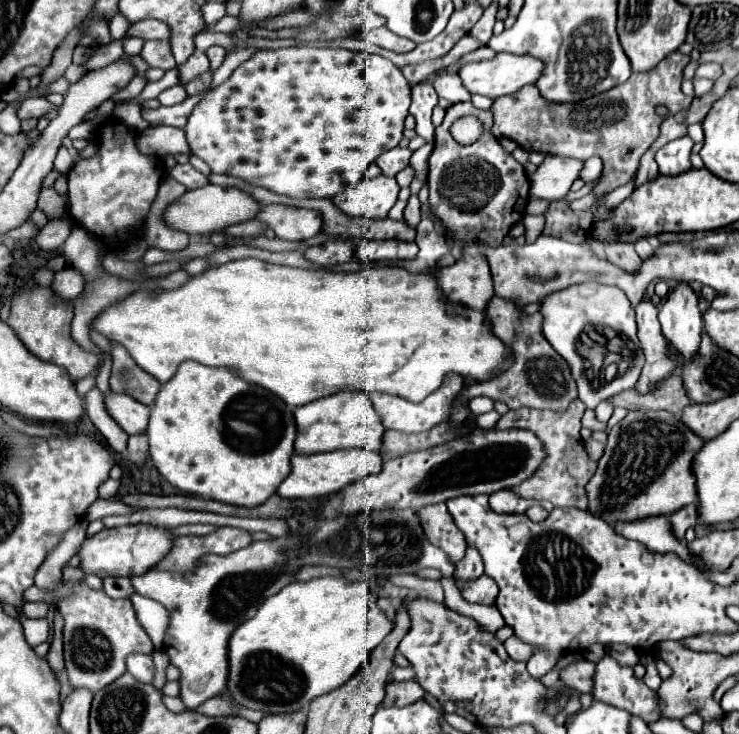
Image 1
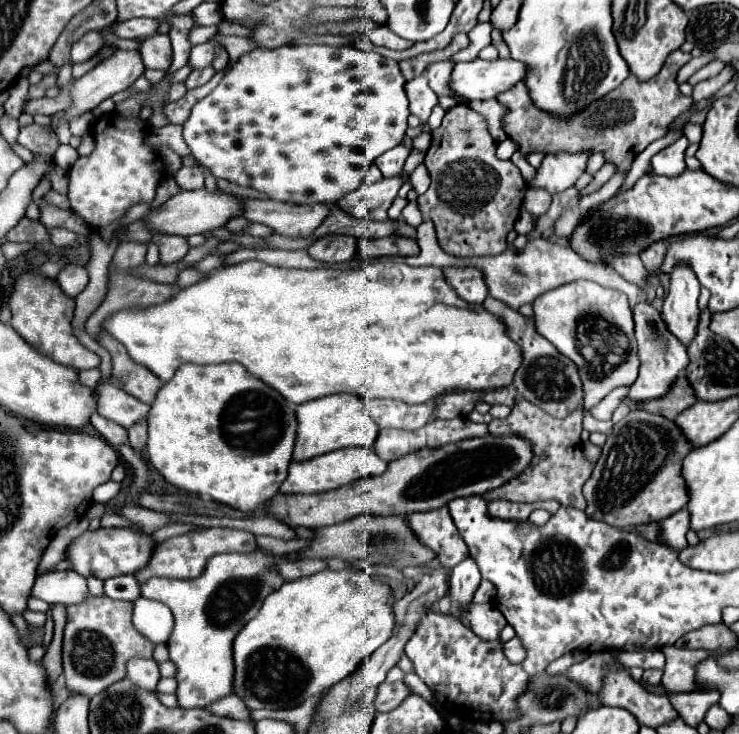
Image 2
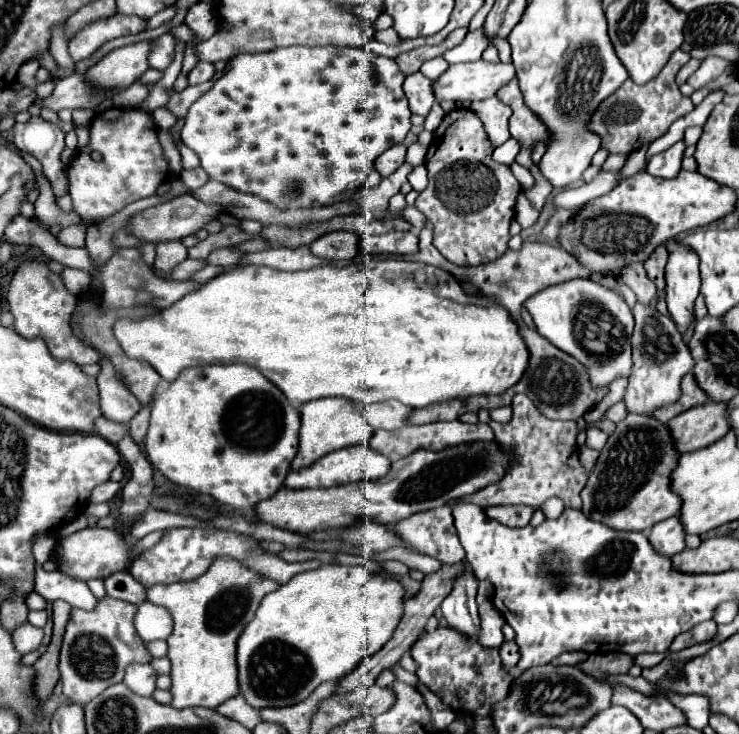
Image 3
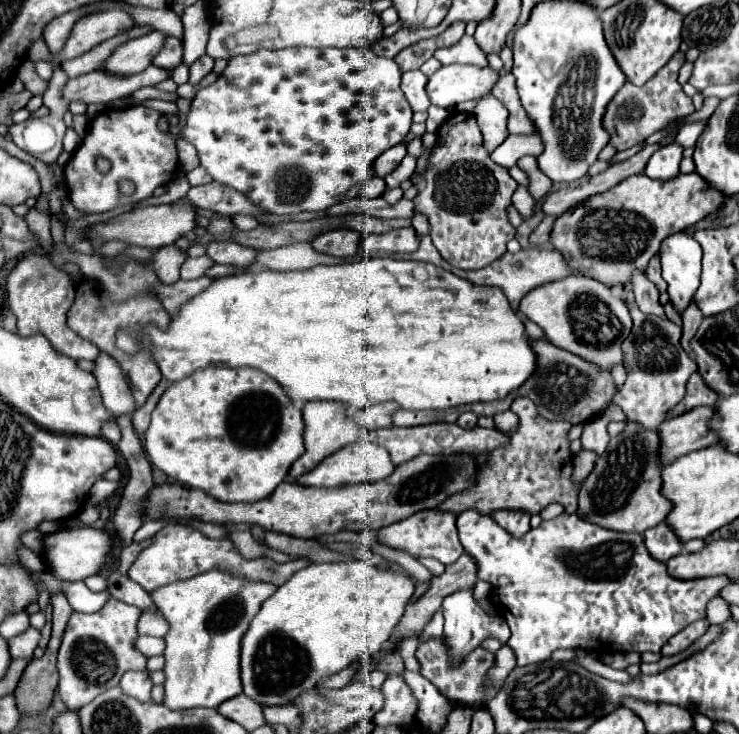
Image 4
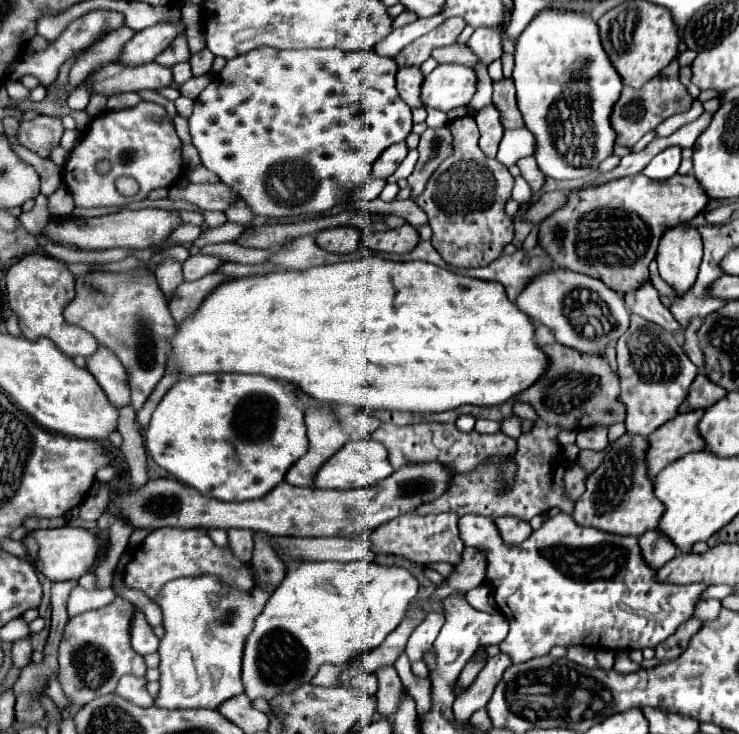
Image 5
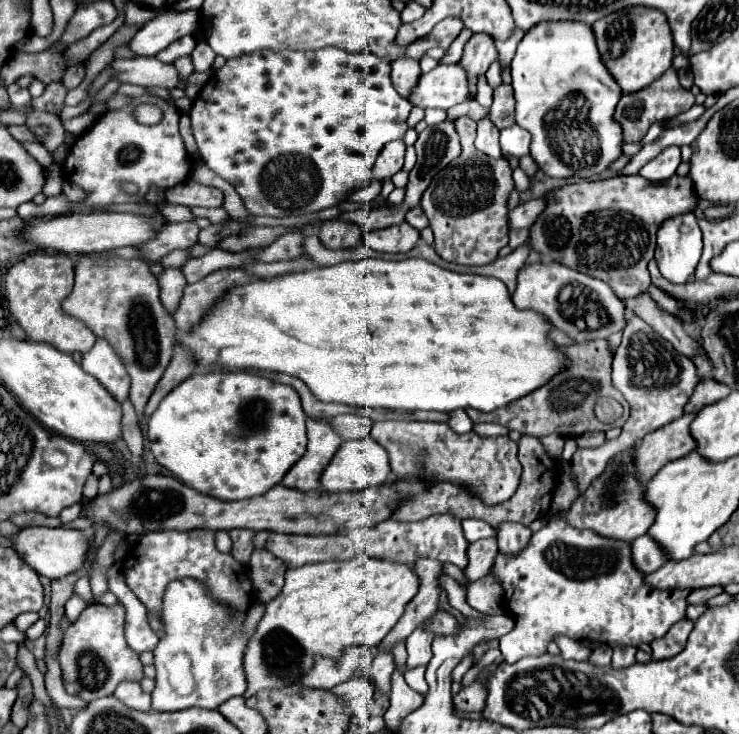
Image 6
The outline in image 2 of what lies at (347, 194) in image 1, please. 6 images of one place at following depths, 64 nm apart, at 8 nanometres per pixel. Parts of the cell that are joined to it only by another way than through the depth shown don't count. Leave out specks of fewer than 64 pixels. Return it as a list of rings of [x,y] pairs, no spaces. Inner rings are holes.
[[[400,176],[392,178],[380,178],[378,182],[372,184],[362,184],[358,190],[344,194],[340,198],[338,206],[358,218],[368,218],[368,220],[386,220],[388,218],[388,208],[394,202],[398,190],[402,186]]]

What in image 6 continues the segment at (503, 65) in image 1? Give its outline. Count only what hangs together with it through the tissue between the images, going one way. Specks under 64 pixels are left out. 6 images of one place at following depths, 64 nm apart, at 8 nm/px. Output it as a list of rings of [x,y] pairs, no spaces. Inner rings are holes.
[[[438,64],[428,74],[422,74],[418,80],[418,86],[412,90],[408,100],[414,106],[420,108],[442,108],[448,110],[468,98],[468,74],[464,74],[464,68],[460,64]]]

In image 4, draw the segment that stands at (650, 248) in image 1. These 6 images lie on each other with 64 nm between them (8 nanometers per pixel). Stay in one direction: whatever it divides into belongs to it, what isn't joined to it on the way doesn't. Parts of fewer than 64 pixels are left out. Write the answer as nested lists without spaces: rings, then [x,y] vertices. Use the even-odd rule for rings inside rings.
[[[656,254],[656,256],[648,262],[648,266],[646,266],[646,276],[658,286],[660,292],[666,292],[666,282],[664,282],[664,278],[660,276],[660,254]]]

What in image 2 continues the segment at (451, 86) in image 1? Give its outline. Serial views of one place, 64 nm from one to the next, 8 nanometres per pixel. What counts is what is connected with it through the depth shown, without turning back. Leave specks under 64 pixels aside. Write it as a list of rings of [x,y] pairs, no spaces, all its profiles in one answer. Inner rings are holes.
[[[436,62],[432,68],[426,70],[426,78],[430,78],[430,88],[438,94],[438,96],[450,96],[456,102],[468,102],[464,96],[456,94],[450,88],[450,74],[452,74],[454,64],[452,62]]]

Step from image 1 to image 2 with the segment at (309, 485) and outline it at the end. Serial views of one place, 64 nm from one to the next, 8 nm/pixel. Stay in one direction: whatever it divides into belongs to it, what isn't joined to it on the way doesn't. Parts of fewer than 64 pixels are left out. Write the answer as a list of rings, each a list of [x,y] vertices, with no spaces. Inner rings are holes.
[[[344,448],[344,450],[334,450],[322,456],[316,456],[308,462],[292,462],[288,478],[282,482],[280,492],[282,494],[318,494],[318,492],[328,492],[336,490],[340,486],[346,486],[350,482],[362,480],[366,476],[378,476],[386,470],[386,462],[374,454],[374,450],[368,448]]]

